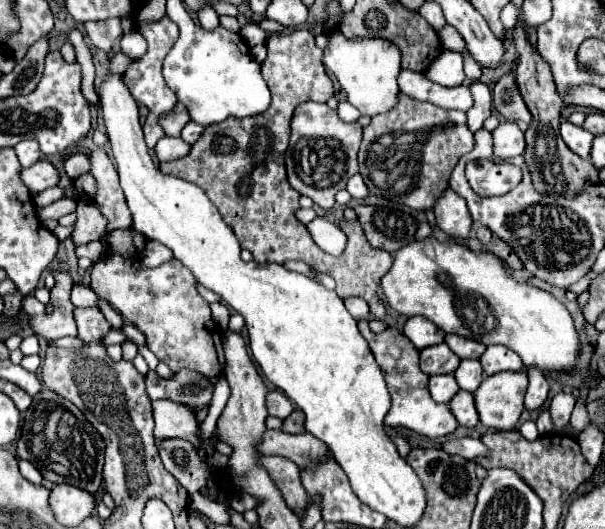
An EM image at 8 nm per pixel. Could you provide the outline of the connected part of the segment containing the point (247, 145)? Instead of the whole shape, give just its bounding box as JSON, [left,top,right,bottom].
[163,30,393,320]

